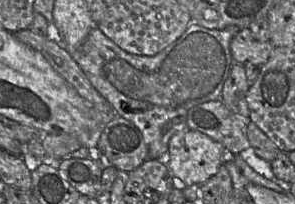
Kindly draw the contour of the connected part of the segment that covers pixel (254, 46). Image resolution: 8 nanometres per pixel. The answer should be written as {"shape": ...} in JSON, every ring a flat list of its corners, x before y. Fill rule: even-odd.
{"shape":[[243,28,233,37,230,49,235,63,242,65,252,63,261,67,268,61,275,46,271,41,257,40,250,28]]}

